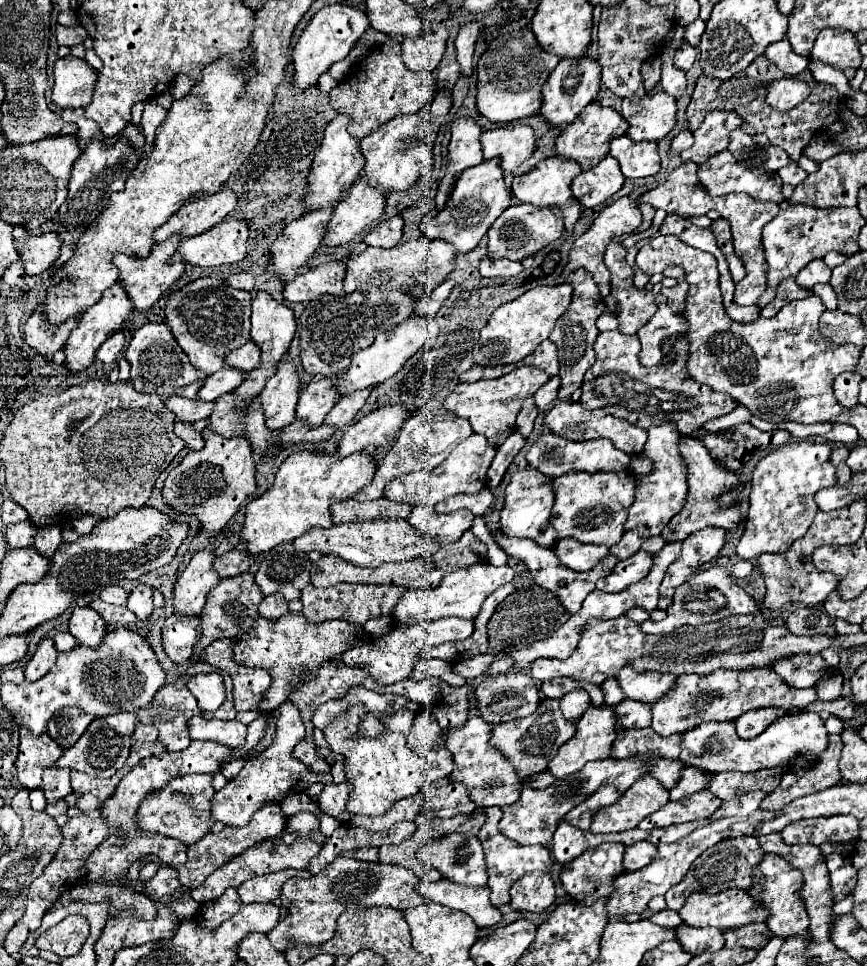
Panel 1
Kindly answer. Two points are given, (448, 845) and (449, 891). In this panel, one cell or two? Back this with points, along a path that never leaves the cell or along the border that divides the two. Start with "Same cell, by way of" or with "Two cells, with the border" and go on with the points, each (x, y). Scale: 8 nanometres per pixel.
Two cells, with the border (443, 878), (455, 881), (457, 884), (464, 884), (465, 886), (470, 887), (483, 887), (487, 885)

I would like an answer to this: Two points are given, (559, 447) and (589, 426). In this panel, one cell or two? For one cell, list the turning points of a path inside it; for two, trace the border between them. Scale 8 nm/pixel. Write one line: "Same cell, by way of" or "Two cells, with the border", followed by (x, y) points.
Two cells, with the border (549, 432), (557, 434), (561, 438), (574, 441), (606, 438), (613, 442), (615, 448), (622, 450), (631, 457)

